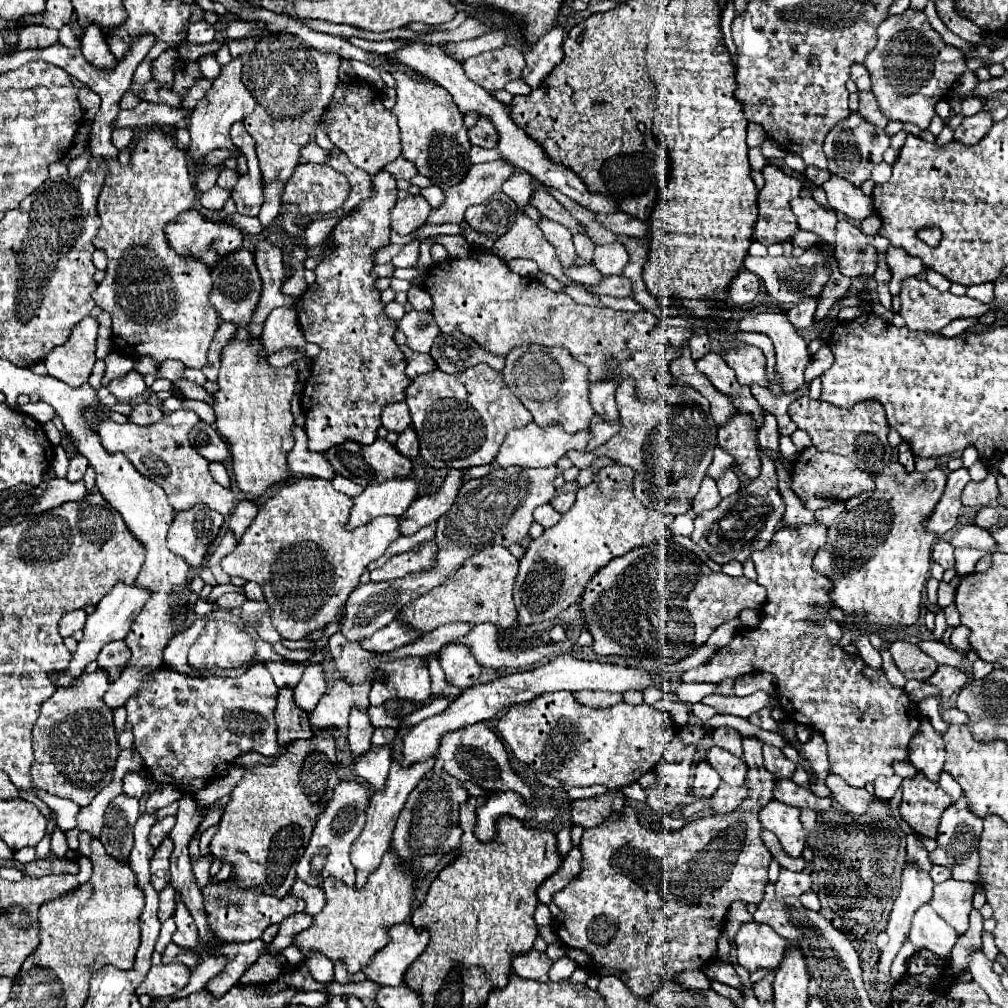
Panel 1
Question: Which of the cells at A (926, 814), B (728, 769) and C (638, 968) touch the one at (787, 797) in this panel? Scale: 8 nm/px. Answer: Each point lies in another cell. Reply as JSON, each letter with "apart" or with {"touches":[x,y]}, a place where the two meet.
{"A":"apart","B":"apart","C":{"touches":[773,788]}}

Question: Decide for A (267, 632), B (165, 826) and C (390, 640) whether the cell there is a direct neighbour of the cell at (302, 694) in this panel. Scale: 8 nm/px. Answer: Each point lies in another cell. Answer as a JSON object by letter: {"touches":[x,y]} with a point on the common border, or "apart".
{"A":"apart","B":"apart","C":"apart"}

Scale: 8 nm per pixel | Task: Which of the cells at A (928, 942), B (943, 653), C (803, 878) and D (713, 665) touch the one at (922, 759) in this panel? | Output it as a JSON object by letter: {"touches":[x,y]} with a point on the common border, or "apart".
{"A":"apart","B":"apart","C":"apart","D":{"touches":[912,737]}}

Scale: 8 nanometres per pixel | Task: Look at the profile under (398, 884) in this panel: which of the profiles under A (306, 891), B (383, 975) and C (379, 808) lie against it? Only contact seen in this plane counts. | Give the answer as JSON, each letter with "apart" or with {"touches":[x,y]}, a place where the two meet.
{"A":{"touches":[325,900]},"B":{"touches":[385,944]},"C":{"touches":[372,871]}}

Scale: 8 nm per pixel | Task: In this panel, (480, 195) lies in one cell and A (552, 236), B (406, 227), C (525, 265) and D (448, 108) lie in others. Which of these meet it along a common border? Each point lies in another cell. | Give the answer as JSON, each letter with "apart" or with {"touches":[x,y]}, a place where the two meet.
{"A":"apart","B":{"touches":[427,216]},"C":"apart","D":{"touches":[459,180]}}

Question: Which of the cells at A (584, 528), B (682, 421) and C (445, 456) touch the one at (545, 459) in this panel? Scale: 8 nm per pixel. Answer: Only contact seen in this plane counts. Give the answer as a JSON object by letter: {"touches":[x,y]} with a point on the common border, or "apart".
{"A":"apart","B":{"touches":[573,449]},"C":{"touches":[506,435]}}

